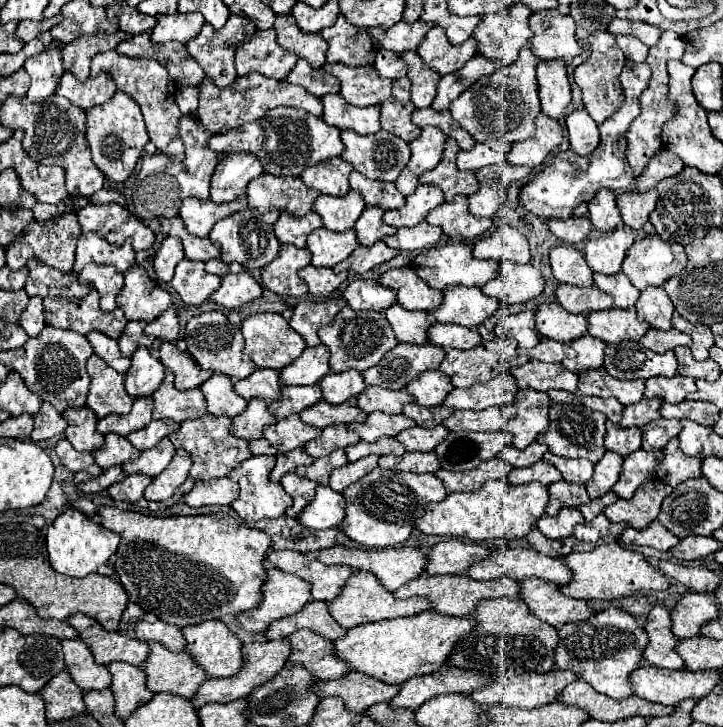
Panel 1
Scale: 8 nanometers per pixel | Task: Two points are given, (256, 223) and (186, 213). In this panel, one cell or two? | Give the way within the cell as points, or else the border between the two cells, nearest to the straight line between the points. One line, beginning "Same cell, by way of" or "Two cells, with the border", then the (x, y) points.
Two cells, with the border (209, 237), (212, 228), (219, 221), (226, 219), (228, 216), (237, 214), (238, 212), (243, 212), (244, 210), (246, 210), (247, 207)

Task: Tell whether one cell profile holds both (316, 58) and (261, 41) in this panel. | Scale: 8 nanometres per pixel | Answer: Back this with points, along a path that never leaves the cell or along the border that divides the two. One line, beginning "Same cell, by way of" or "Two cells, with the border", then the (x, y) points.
Two cells, with the border (273, 29), (276, 31), (276, 42), (278, 42), (278, 44), (282, 48), (285, 48), (287, 51), (294, 52), (294, 54), (299, 59)

